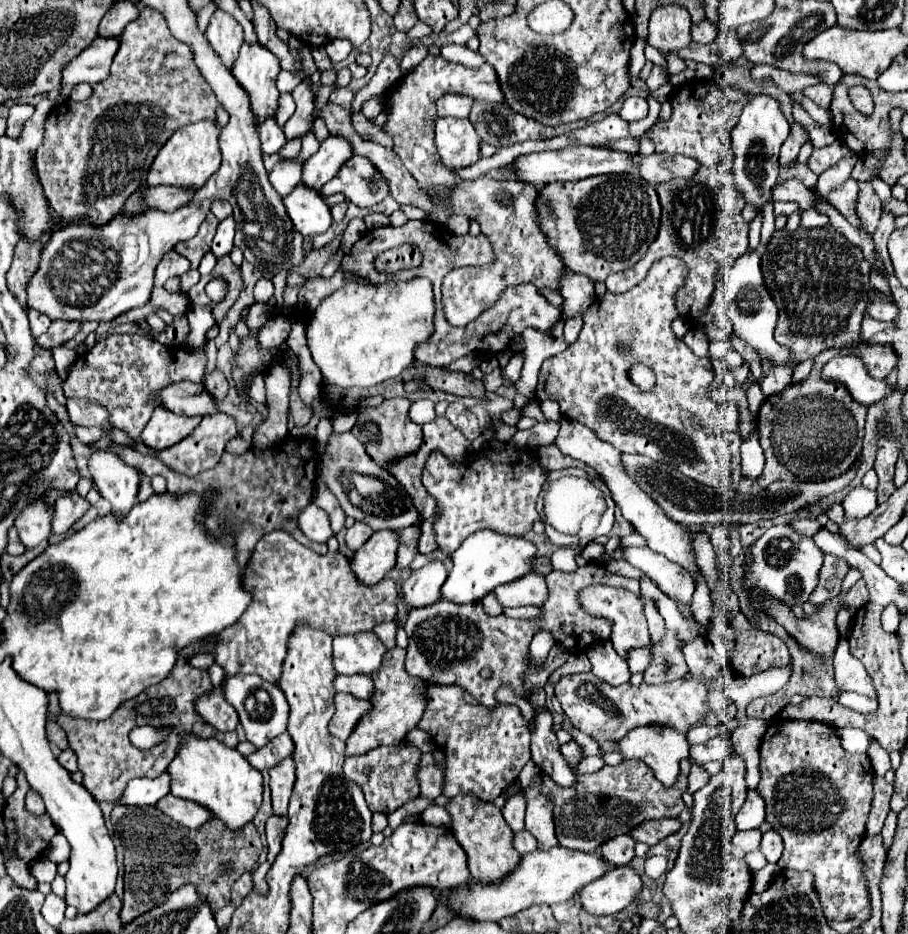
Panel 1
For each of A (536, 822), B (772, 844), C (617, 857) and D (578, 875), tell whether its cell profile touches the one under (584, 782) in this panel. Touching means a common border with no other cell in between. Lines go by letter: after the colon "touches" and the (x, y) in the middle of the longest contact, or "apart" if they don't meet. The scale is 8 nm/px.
A: touches (551, 809)
B: apart
C: touches (610, 839)
D: touches (578, 849)

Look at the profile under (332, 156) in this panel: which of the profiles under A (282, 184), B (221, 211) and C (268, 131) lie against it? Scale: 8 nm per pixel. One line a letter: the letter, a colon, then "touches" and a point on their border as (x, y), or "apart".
A: touches (301, 173)
B: apart
C: apart

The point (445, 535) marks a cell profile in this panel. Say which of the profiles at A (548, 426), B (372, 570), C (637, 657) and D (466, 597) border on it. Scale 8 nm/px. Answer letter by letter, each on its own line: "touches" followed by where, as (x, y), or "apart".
A: touches (519, 448)
B: apart
C: apart
D: touches (485, 529)

